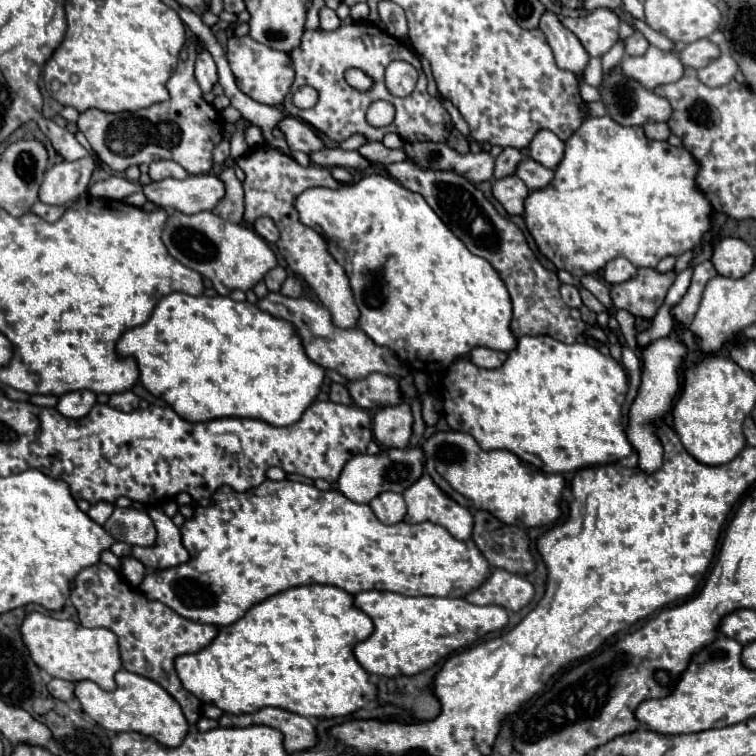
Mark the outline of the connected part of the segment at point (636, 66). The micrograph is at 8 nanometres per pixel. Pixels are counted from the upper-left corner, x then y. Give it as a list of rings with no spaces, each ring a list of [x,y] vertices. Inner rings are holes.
[[[649,47],[645,55],[623,59],[619,69],[625,77],[635,79],[645,89],[655,89],[657,85],[673,83],[683,75],[679,57],[657,47]]]

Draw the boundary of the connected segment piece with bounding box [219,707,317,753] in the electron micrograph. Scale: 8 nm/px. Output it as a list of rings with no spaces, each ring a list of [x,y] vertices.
[[[263,707],[251,715],[221,715],[219,727],[249,727],[249,725],[267,725],[283,733],[283,745],[287,753],[305,751],[315,745],[315,727],[307,717],[297,713],[277,709],[277,707]]]

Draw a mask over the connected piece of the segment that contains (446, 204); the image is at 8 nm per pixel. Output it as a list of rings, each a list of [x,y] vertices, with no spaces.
[[[401,161],[387,165],[387,171],[409,191],[419,193],[425,197],[429,207],[441,217],[441,221],[465,243],[465,247],[473,253],[483,257],[493,265],[493,269],[503,279],[511,303],[513,303],[513,319],[511,319],[511,333],[519,339],[523,335],[549,335],[557,341],[575,343],[577,335],[585,333],[589,327],[583,321],[575,321],[569,315],[569,307],[561,299],[559,293],[559,279],[553,271],[547,271],[535,253],[529,249],[523,231],[513,223],[503,219],[497,209],[489,203],[489,199],[465,177],[457,173],[439,173],[415,169],[415,165]]]

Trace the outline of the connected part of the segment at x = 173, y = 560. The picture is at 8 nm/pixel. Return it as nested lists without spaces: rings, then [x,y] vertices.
[[[159,507],[149,509],[149,517],[155,523],[157,539],[149,547],[133,547],[131,555],[139,559],[147,569],[167,569],[189,559],[187,549],[181,543],[181,533],[175,523]]]

